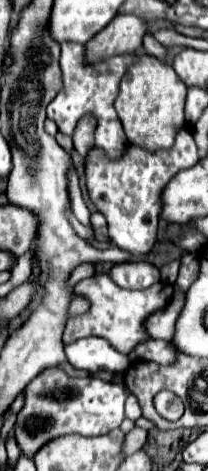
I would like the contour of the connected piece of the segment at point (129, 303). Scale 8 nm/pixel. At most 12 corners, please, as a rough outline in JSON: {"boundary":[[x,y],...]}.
{"boundary":[[107,273],[79,281],[91,309],[73,317],[67,345],[107,339],[123,355],[151,339],[145,321],[163,309],[171,289],[115,285]]}

